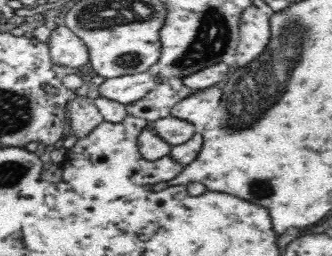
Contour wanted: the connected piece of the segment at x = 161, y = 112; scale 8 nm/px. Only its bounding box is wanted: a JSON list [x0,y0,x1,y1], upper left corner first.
[126,77,195,122]

